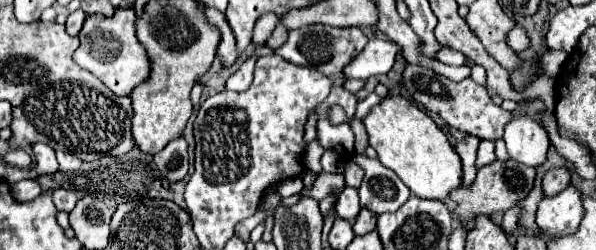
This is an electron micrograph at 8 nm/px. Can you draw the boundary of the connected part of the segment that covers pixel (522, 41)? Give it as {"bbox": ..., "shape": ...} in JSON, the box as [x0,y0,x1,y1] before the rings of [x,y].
{"bbox":[506,27,528,51],"shape":[[[512,27],[508,33],[506,33],[506,41],[508,41],[508,45],[510,45],[510,49],[512,51],[522,51],[522,49],[526,49],[528,47],[528,37],[526,37],[526,33],[524,33],[524,29],[522,27]]]}

